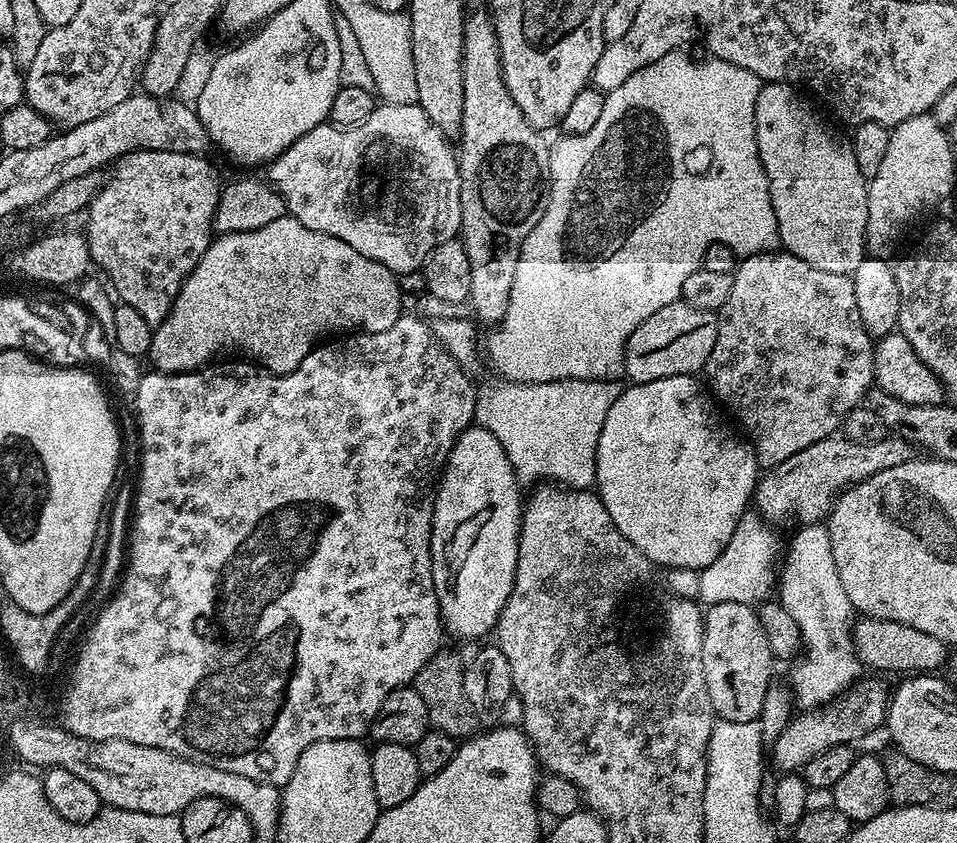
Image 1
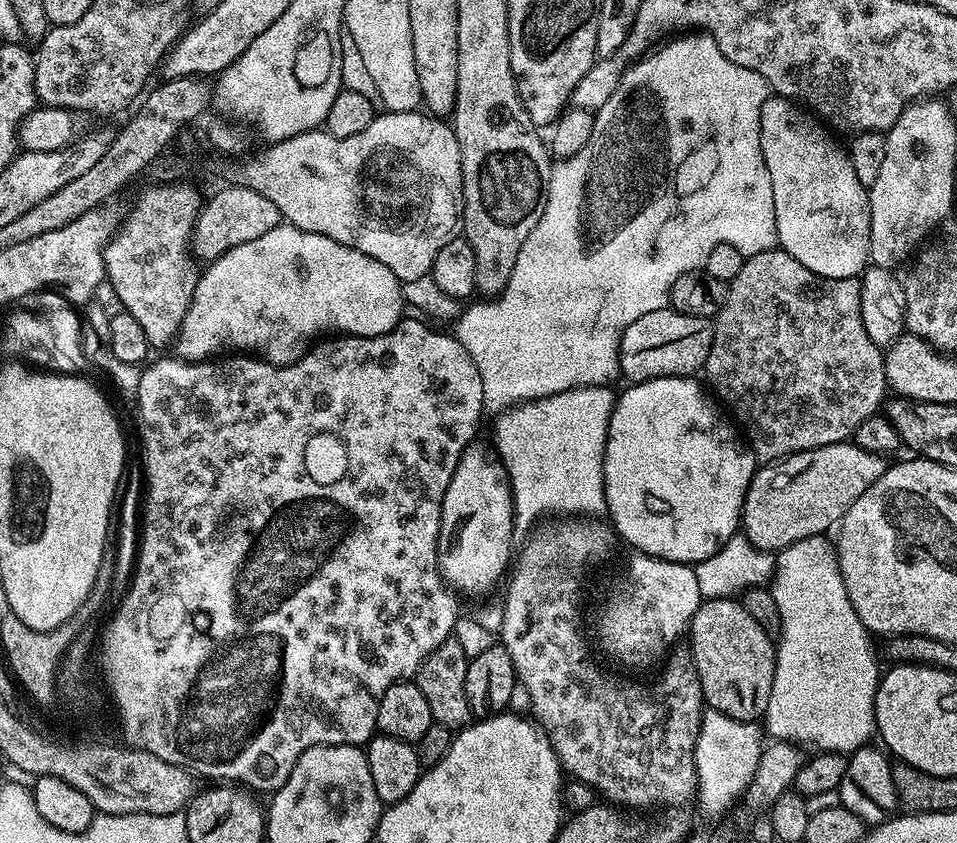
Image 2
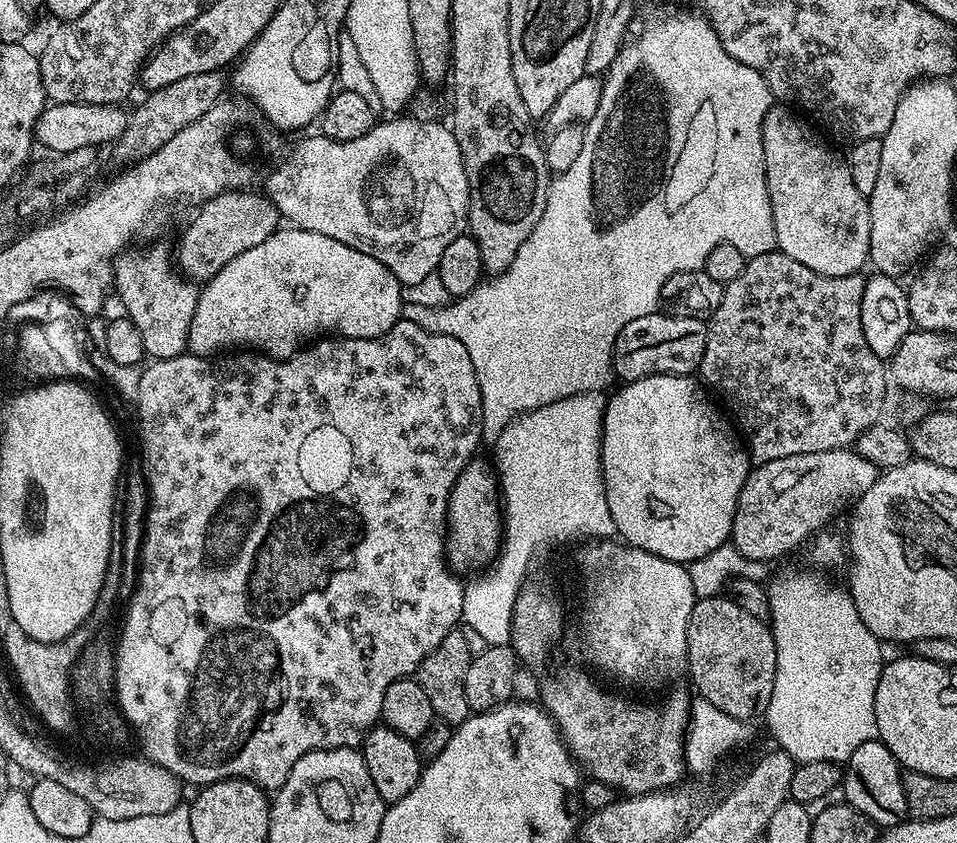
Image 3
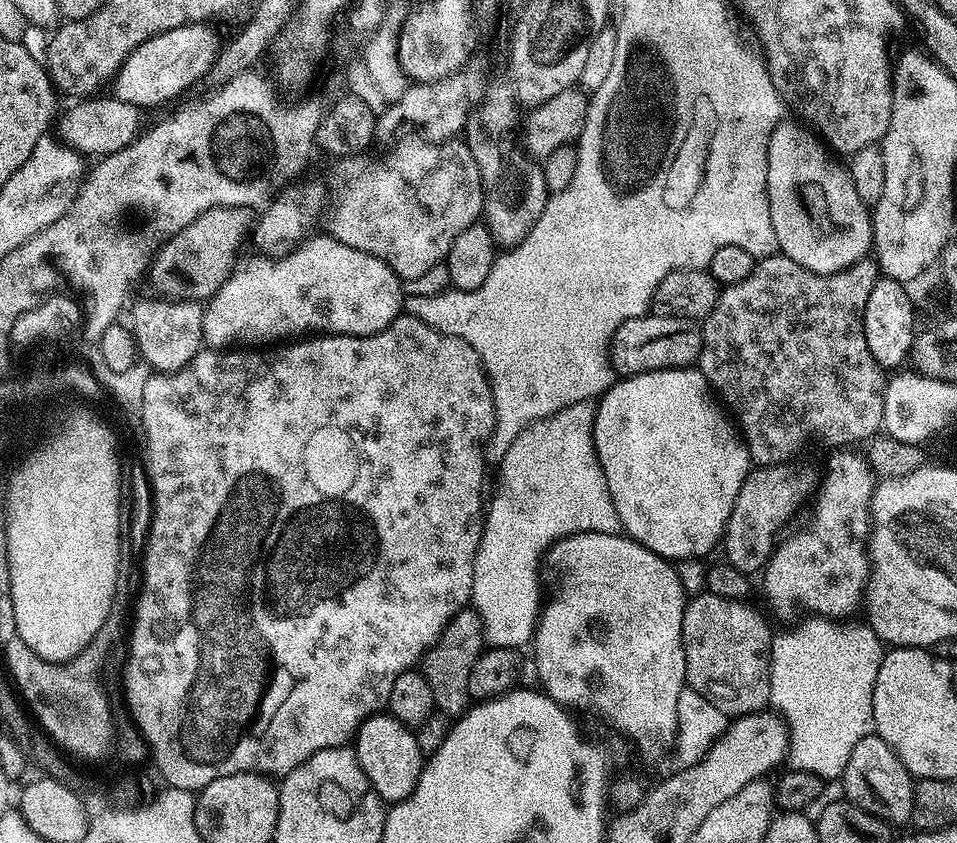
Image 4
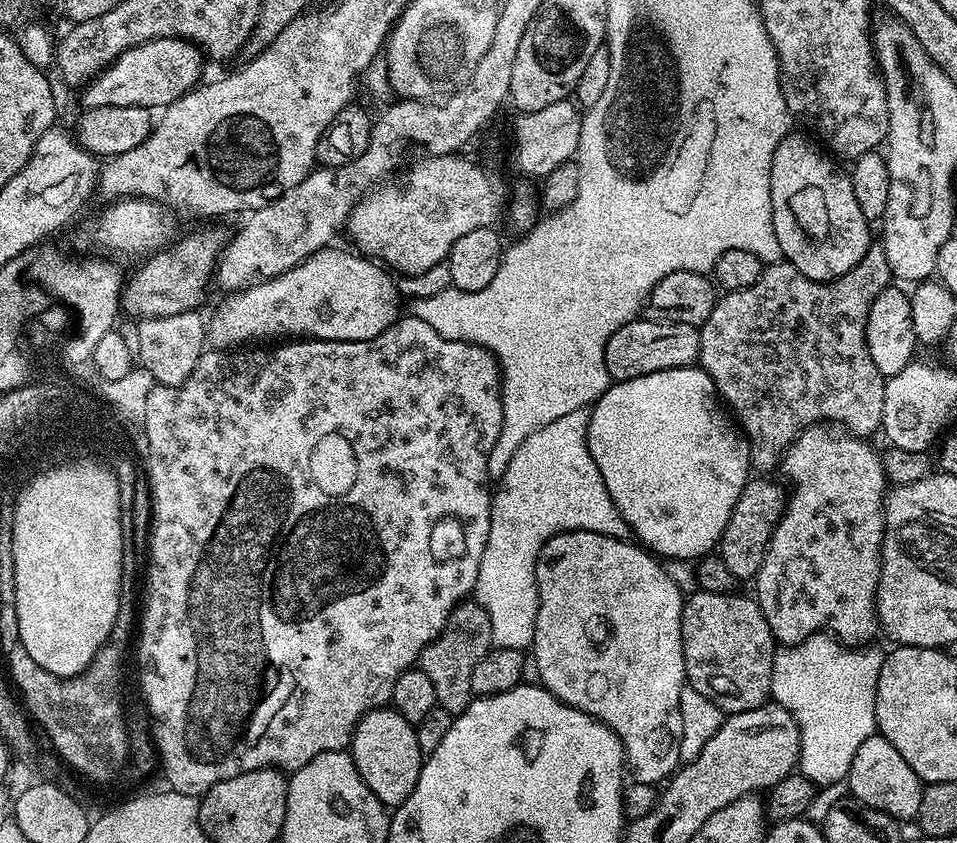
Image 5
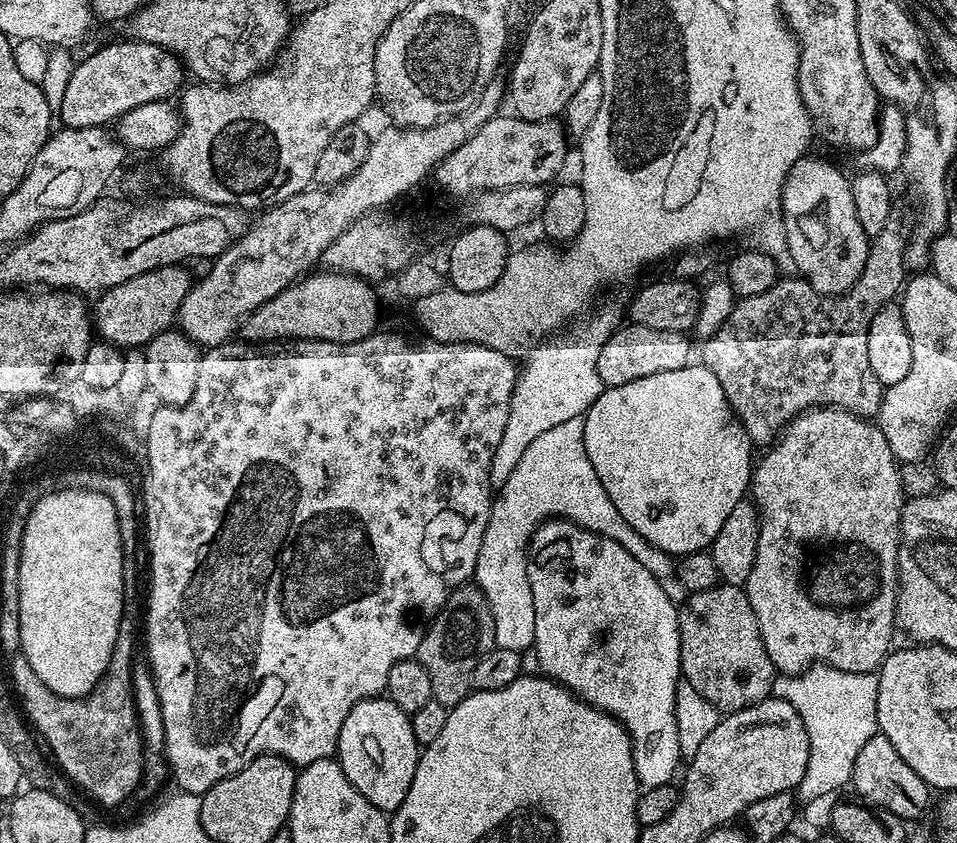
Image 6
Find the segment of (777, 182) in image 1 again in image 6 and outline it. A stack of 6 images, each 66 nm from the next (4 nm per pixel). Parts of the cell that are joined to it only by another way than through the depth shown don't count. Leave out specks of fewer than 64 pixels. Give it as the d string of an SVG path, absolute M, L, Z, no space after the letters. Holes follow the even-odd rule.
M805 154L794 162L784 180L784 189L780 192L778 212L784 215L782 231L786 234L786 246L790 250L790 258L794 258L796 272L808 281L818 294L842 296L850 291L854 282L862 274L868 257L870 237L862 230L862 222L858 222L858 213L854 210L854 194L851 179L843 176L828 160L819 160L813 154Z

